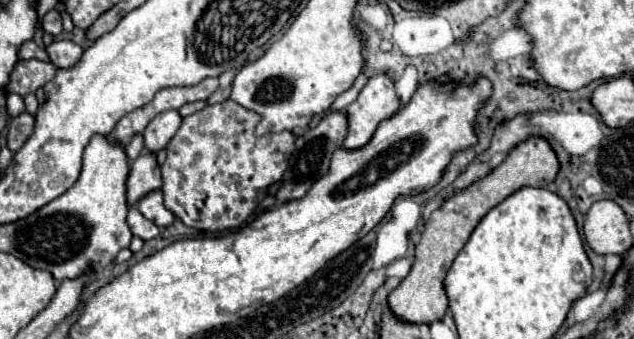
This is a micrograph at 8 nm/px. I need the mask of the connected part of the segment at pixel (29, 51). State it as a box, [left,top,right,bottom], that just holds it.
[18,40,50,61]

